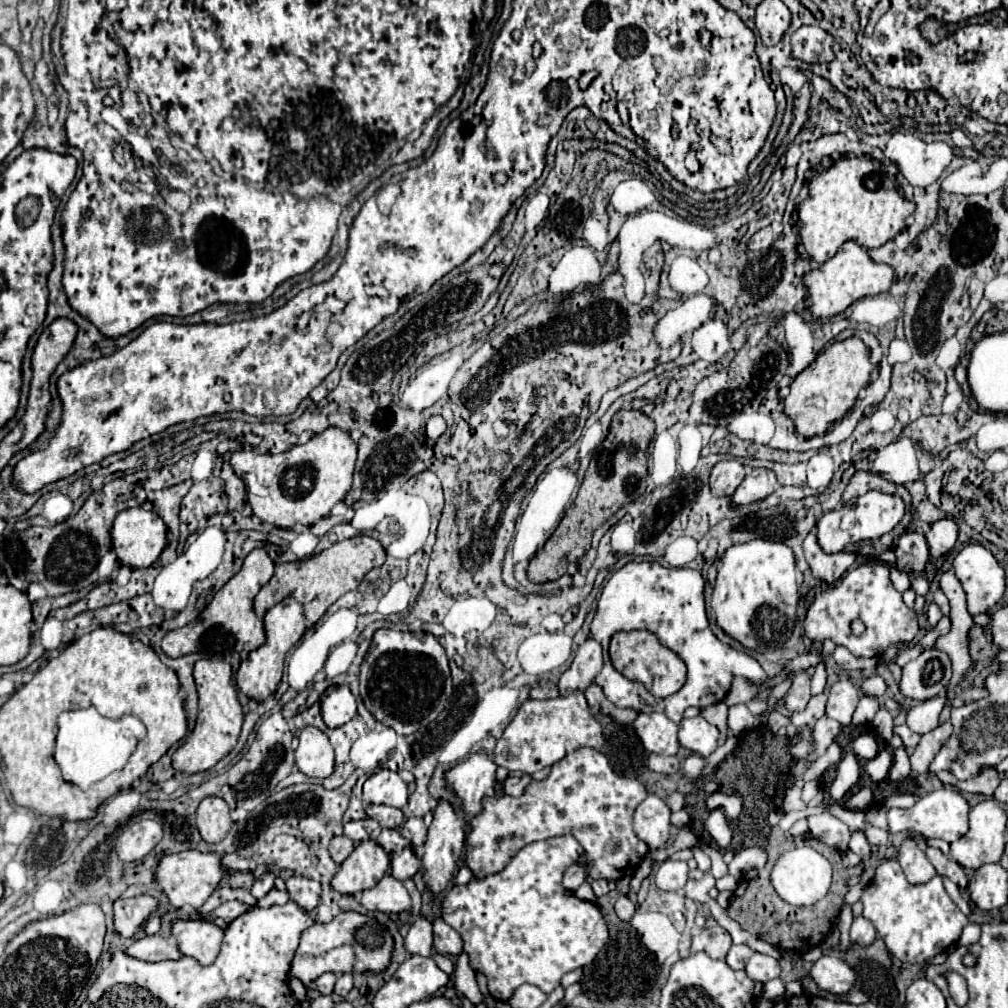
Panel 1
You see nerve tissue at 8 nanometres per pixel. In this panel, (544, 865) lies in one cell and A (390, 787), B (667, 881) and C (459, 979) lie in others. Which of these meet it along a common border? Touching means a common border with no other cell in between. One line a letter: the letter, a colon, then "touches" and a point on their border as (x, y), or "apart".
A: apart
B: apart
C: touches (469, 962)

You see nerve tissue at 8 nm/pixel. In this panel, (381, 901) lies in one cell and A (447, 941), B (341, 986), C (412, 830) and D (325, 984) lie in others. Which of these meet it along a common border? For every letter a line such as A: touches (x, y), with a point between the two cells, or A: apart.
A: apart
B: apart
C: apart
D: apart

